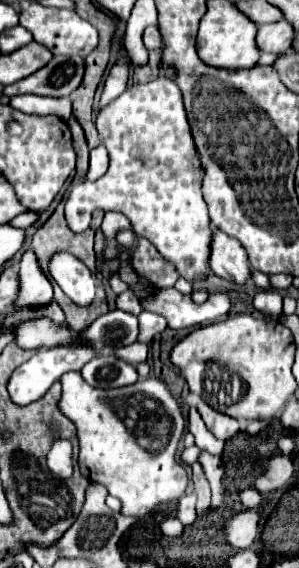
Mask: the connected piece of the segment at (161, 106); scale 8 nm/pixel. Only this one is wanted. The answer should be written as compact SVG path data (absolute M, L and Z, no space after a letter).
M156 78L152 82L146 82L146 84L132 84L124 94L120 94L108 108L104 108L100 114L98 114L98 120L96 120L96 128L102 136L102 142L104 146L108 148L108 154L110 154L110 166L108 166L108 172L104 176L100 176L98 180L90 182L90 180L84 180L80 184L76 184L66 200L66 220L68 220L68 226L74 230L74 232L83 232L85 231L91 222L91 216L96 208L100 210L114 210L114 212L122 212L130 222L132 222L132 228L136 234L148 238L156 250L162 254L164 260L172 262L178 276L180 278L186 278L188 282L196 282L196 280L204 280L210 272L210 266L208 266L208 258L210 258L210 244L212 244L212 222L210 222L210 216L208 216L208 204L204 202L204 196L200 192L200 182L204 178L204 168L200 166L200 154L196 154L196 146L192 142L192 130L188 126L188 118L186 118L186 110L184 110L184 102L182 102L182 94L180 94L180 88L168 80L168 78Z

